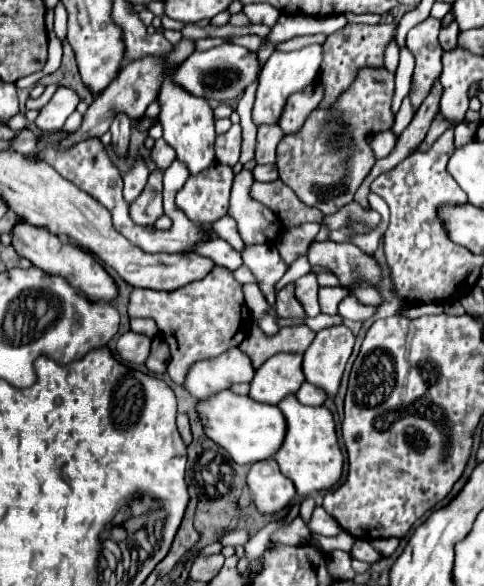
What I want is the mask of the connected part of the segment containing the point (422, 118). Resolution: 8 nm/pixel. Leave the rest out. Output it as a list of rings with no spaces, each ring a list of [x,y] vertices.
[[[437,80],[437,82],[433,84],[429,96],[423,100],[423,104],[419,106],[419,110],[415,112],[411,124],[409,124],[409,126],[403,130],[403,134],[399,136],[395,150],[393,150],[387,158],[377,160],[375,166],[371,168],[369,176],[363,180],[361,188],[359,188],[357,194],[355,194],[355,200],[357,200],[361,206],[369,206],[367,196],[369,196],[369,186],[371,186],[371,182],[373,182],[379,174],[395,168],[403,158],[407,158],[407,156],[423,142],[423,138],[425,138],[425,134],[427,134],[433,118],[435,118],[437,112],[439,112],[439,100],[441,100],[441,82]]]

